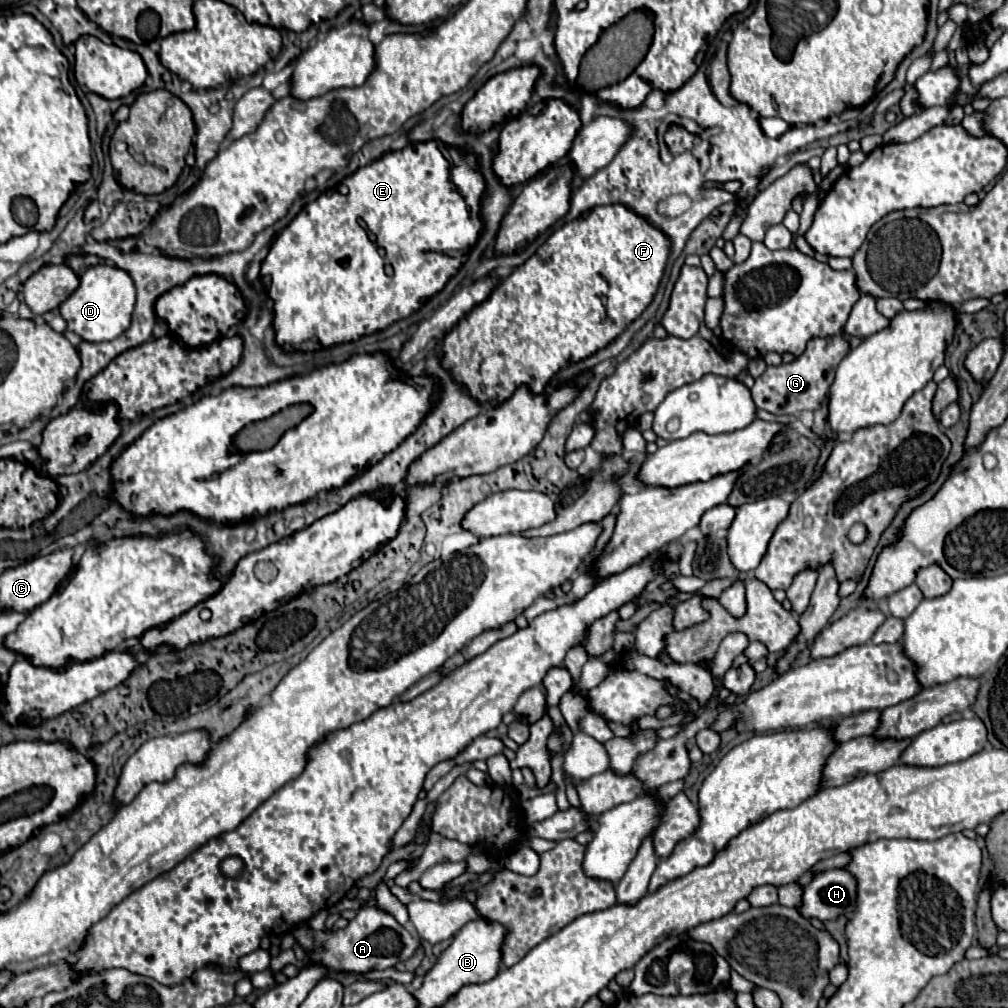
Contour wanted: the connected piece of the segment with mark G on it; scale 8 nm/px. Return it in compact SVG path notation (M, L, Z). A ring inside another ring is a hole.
M841 334L809 340L805 352L797 356L793 362L767 366L767 370L759 378L755 378L755 384L751 388L753 400L757 402L759 408L771 414L797 414L801 410L817 410L821 402L827 398L829 386L833 382L833 374L847 352L849 352L849 346Z

